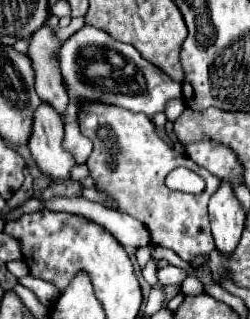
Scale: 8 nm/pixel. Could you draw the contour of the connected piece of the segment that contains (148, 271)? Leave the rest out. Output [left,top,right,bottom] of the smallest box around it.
[142,258,157,286]

